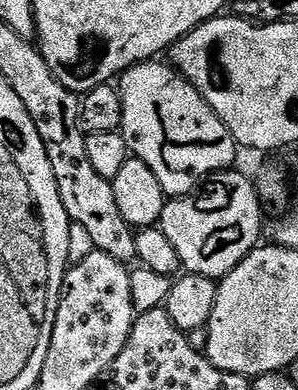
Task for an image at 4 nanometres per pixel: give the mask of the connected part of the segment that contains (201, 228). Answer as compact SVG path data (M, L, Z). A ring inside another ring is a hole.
M234 172L213 173L193 193L167 200L160 228L172 247L176 247L186 273L224 278L259 244L264 202L258 195L257 184Z

